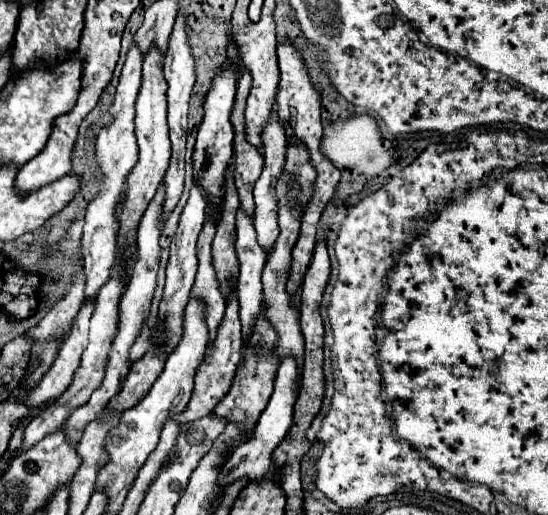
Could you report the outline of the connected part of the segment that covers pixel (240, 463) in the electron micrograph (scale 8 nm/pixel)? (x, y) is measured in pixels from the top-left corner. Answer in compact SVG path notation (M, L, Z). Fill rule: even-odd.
M286 355L280 363L278 375L276 375L276 385L274 385L274 393L270 397L268 407L262 411L250 441L238 445L234 449L234 453L230 455L230 461L226 461L222 473L220 473L220 485L230 485L232 481L240 479L240 477L248 477L252 481L260 481L262 477L268 475L268 471L272 469L272 453L278 447L278 443L286 437L290 425L292 425L292 407L294 401L298 397L298 381L300 381L300 369L298 369L298 361L294 355Z

